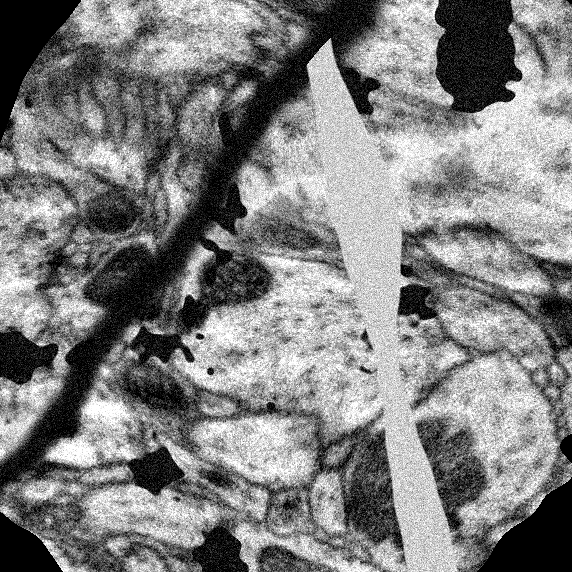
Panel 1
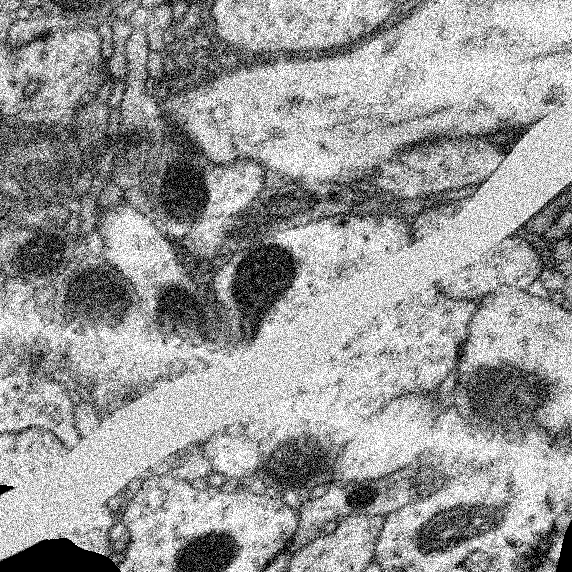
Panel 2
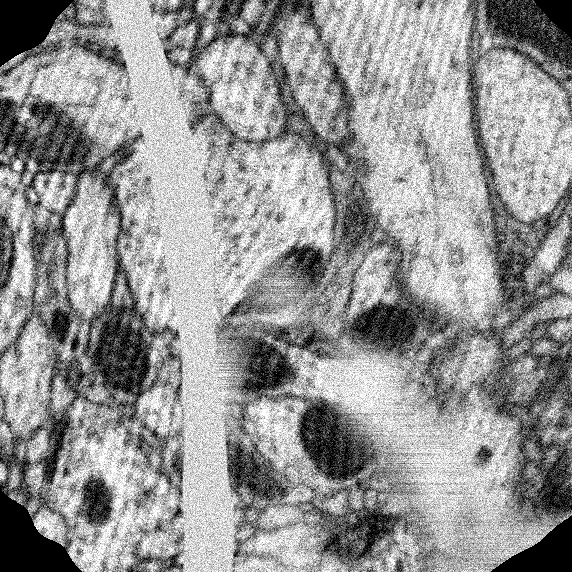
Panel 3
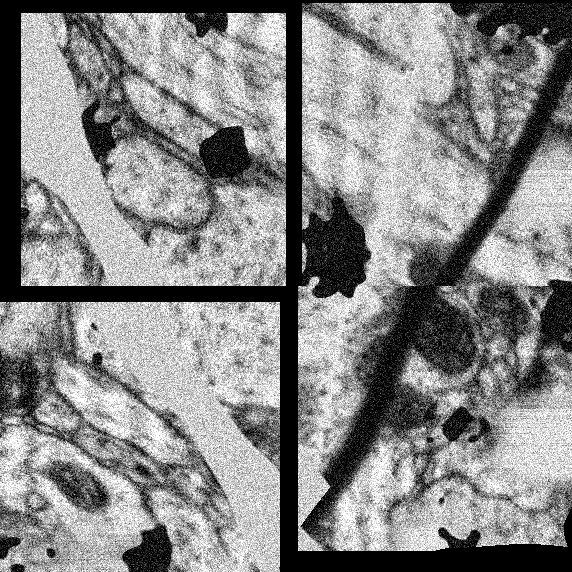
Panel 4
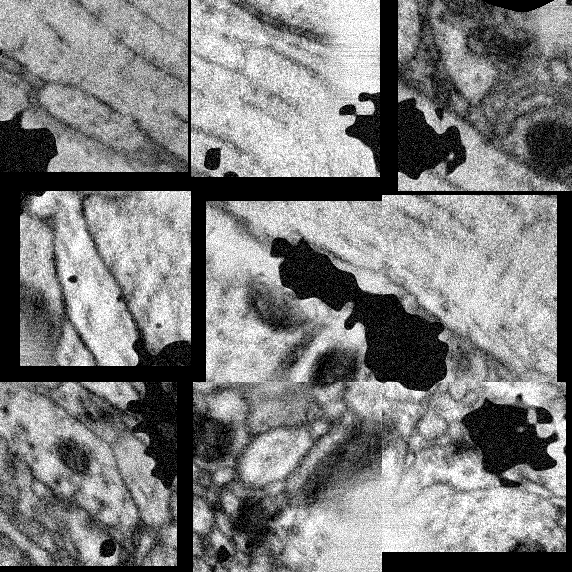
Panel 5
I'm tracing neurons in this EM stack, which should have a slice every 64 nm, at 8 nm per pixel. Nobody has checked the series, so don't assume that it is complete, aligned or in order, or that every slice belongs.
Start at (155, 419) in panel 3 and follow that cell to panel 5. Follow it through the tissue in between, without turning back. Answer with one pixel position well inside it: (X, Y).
(269, 458)

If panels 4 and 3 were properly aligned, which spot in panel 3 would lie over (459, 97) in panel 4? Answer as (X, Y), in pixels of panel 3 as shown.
(539, 229)

